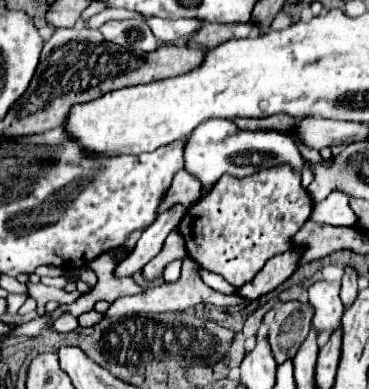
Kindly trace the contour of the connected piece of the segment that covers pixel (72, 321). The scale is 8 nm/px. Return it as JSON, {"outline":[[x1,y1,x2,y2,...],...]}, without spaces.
{"outline":[[62,313,56,321,54,321,54,329,56,331,62,331,62,333,68,333,72,329,78,327,78,317,70,315,70,313]]}

